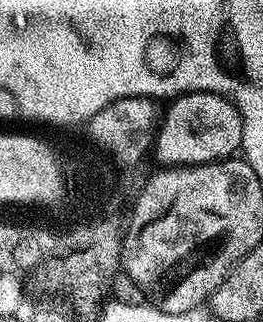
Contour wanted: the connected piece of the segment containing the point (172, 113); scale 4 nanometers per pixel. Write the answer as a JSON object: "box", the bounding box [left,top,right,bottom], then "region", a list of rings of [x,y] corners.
{"box":[152,92,242,168],"region":[[[188,92],[175,95],[167,104],[170,105],[163,116],[161,113],[152,140],[152,156],[154,152],[162,166],[192,168],[216,164],[219,160],[231,159],[241,149],[242,119],[238,107],[226,97],[215,92]]]}

